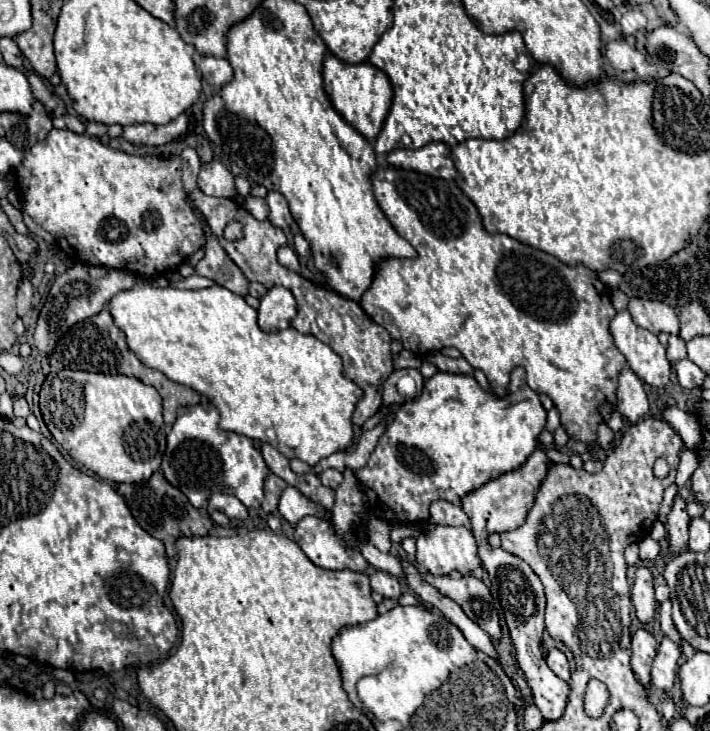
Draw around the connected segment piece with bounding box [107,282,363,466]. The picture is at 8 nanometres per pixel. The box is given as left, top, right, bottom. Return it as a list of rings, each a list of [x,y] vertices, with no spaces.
[[[137,282],[135,288],[123,290],[123,292],[115,294],[111,298],[111,302],[107,304],[107,308],[111,310],[115,324],[125,332],[125,338],[127,338],[129,348],[137,354],[137,358],[143,364],[147,364],[149,368],[161,370],[171,382],[189,386],[189,388],[205,394],[217,406],[217,410],[221,412],[219,428],[231,430],[235,434],[243,434],[243,436],[247,436],[251,440],[267,442],[267,444],[275,446],[285,458],[289,458],[289,460],[291,458],[299,458],[299,460],[307,462],[309,466],[315,466],[321,458],[327,458],[333,452],[347,452],[353,446],[353,424],[351,424],[351,416],[355,412],[355,404],[363,398],[363,390],[355,382],[347,380],[347,376],[343,376],[343,364],[341,364],[339,356],[333,352],[333,348],[329,344],[323,344],[315,336],[301,334],[295,328],[287,328],[287,330],[271,332],[271,334],[261,332],[259,326],[257,326],[257,310],[253,310],[243,300],[243,296],[237,296],[231,290],[223,288],[223,286],[213,286],[213,288],[203,288],[203,290],[179,290],[179,288],[171,288],[171,286],[167,286],[167,288],[153,288],[147,282]]]

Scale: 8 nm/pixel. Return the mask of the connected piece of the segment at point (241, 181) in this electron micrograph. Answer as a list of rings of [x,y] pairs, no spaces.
[[[239,176],[239,178],[235,178],[235,188],[237,191],[237,196],[235,197],[235,201],[242,205],[243,199],[250,193],[251,185],[247,178],[243,178],[243,176]]]

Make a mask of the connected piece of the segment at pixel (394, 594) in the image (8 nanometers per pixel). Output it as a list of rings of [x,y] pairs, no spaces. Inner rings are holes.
[[[375,570],[371,574],[371,588],[385,598],[399,598],[401,596],[401,582],[397,576],[391,576],[389,572]]]

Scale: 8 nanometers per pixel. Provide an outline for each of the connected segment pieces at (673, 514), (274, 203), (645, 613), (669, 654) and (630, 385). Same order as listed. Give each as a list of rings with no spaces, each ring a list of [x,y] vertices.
[[[675,496],[673,510],[667,516],[667,534],[669,534],[669,550],[675,554],[687,544],[687,530],[689,530],[689,514],[687,502],[683,496]]]
[[[269,192],[267,194],[267,204],[269,204],[269,222],[275,224],[277,228],[287,228],[293,224],[293,216],[289,212],[287,200],[279,192]]]
[[[637,566],[633,588],[631,588],[631,600],[637,612],[637,618],[641,624],[651,620],[657,612],[657,600],[653,594],[653,578],[651,572],[645,566]]]
[[[663,638],[659,650],[657,650],[657,656],[653,660],[653,666],[651,666],[651,684],[663,692],[669,692],[675,684],[675,678],[677,678],[677,660],[681,658],[681,652],[677,650],[677,646]]]
[[[623,368],[617,384],[617,410],[629,422],[637,422],[649,412],[649,402],[641,380],[631,368]]]

